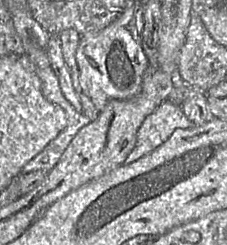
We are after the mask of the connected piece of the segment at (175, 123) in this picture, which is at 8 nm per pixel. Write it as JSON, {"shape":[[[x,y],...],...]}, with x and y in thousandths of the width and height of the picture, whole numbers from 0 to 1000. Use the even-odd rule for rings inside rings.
{"shape":[[[722,412],[652,469],[604,543],[599,592],[546,669],[581,665],[670,624],[709,596],[775,527],[859,518],[815,473],[802,437]]]}

